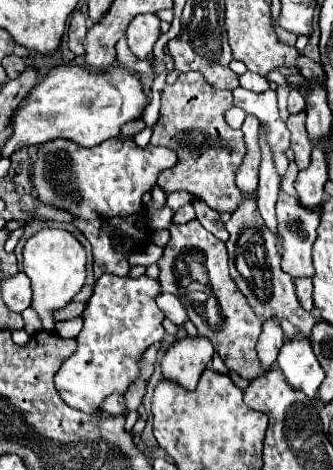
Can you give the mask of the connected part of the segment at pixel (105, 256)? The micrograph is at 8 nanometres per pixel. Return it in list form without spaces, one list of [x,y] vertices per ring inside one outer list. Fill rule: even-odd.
[[[113,137],[99,147],[77,147],[77,143],[69,143],[67,139],[55,139],[41,145],[37,151],[33,183],[39,201],[51,201],[77,217],[73,225],[93,245],[95,279],[105,273],[125,277],[129,273],[129,263],[125,253],[113,249],[113,231],[117,229],[121,233],[125,251],[131,251],[149,239],[149,233],[135,229],[137,217],[143,215],[141,197],[151,191],[157,175],[175,163],[177,155],[173,155],[167,147],[147,145],[145,149],[139,149],[133,139],[127,137]]]

